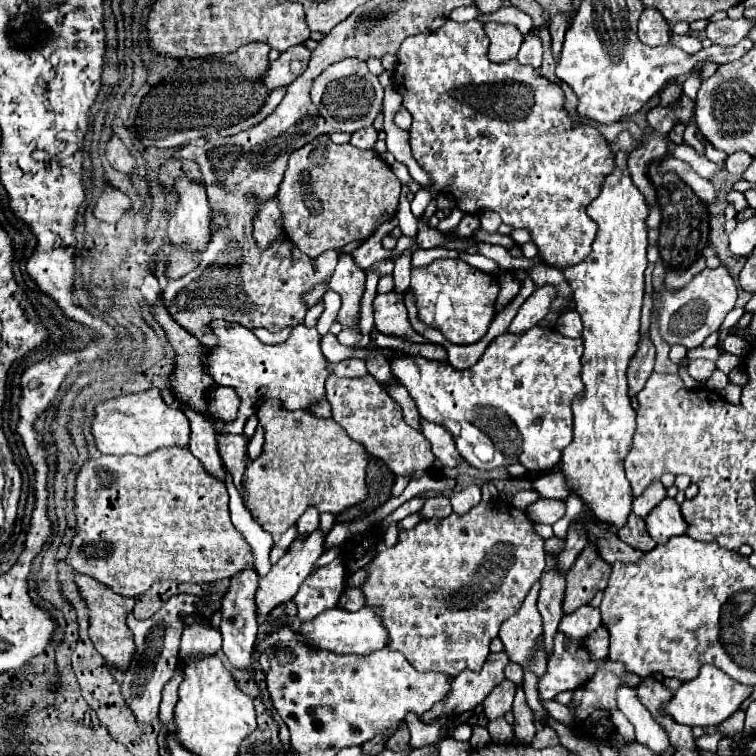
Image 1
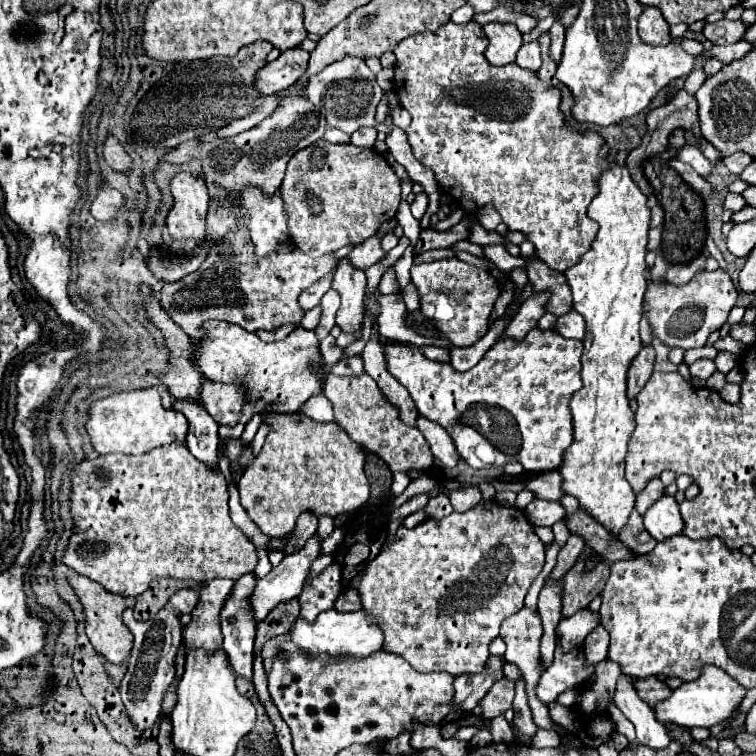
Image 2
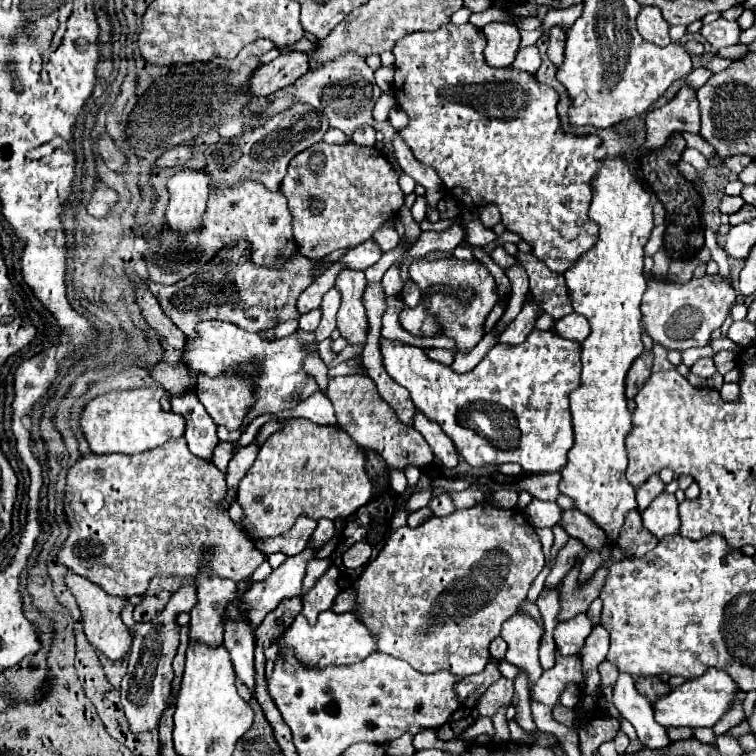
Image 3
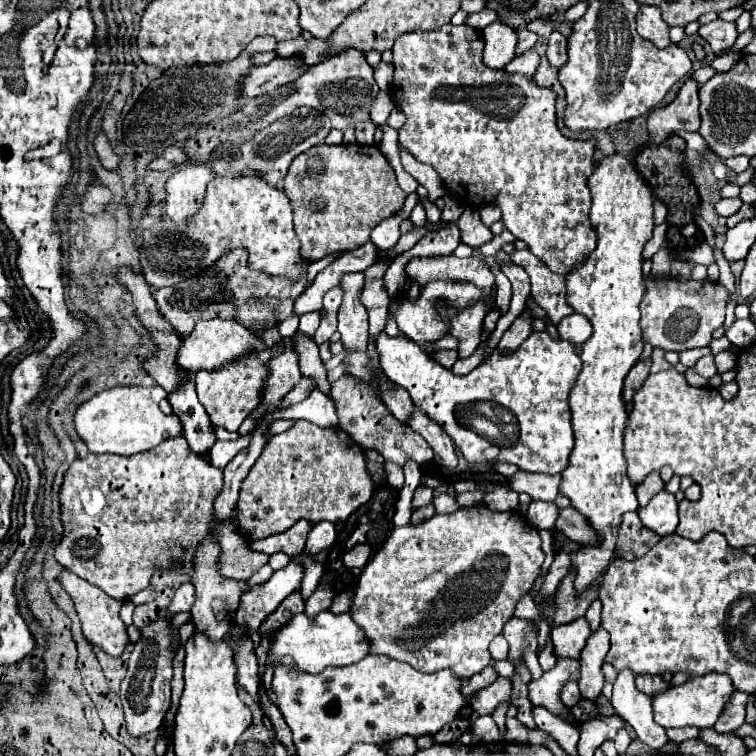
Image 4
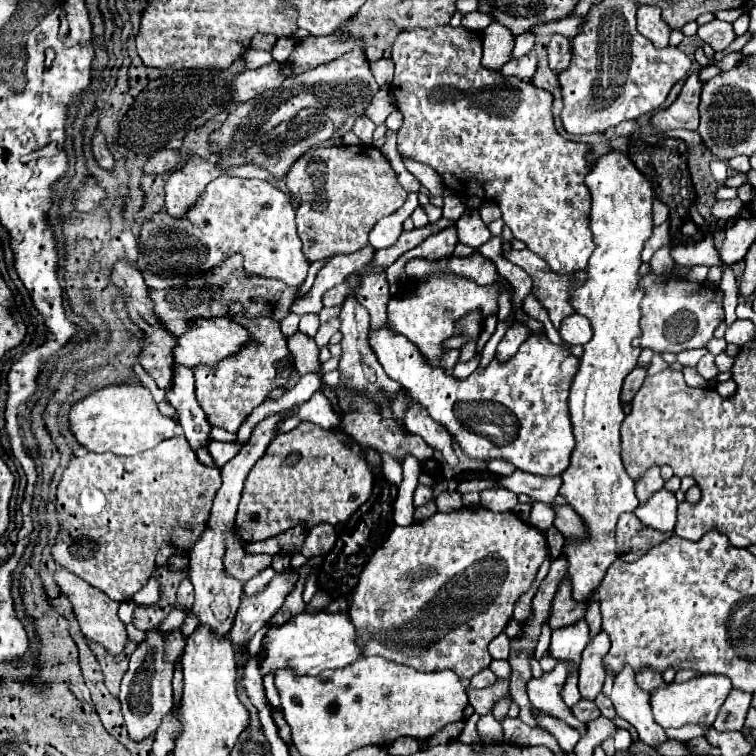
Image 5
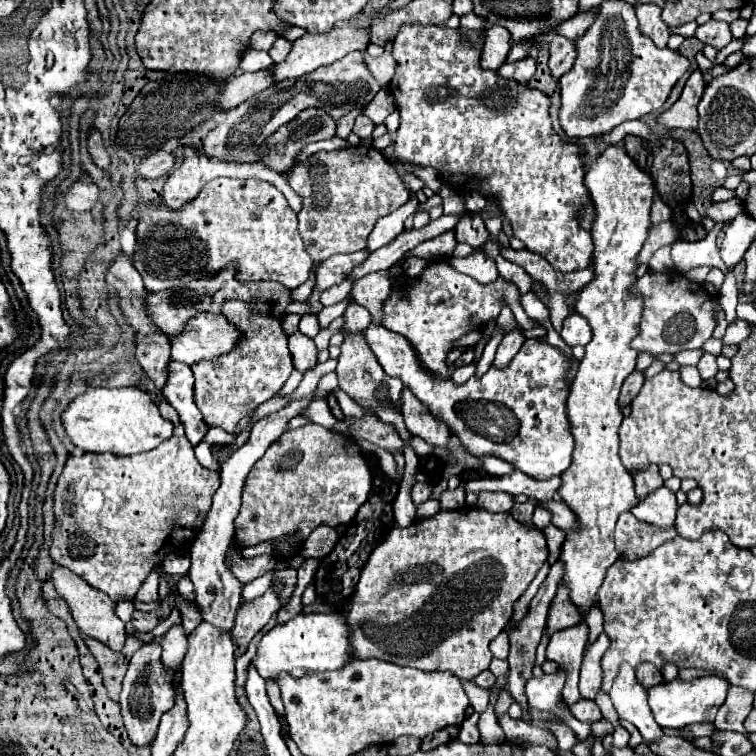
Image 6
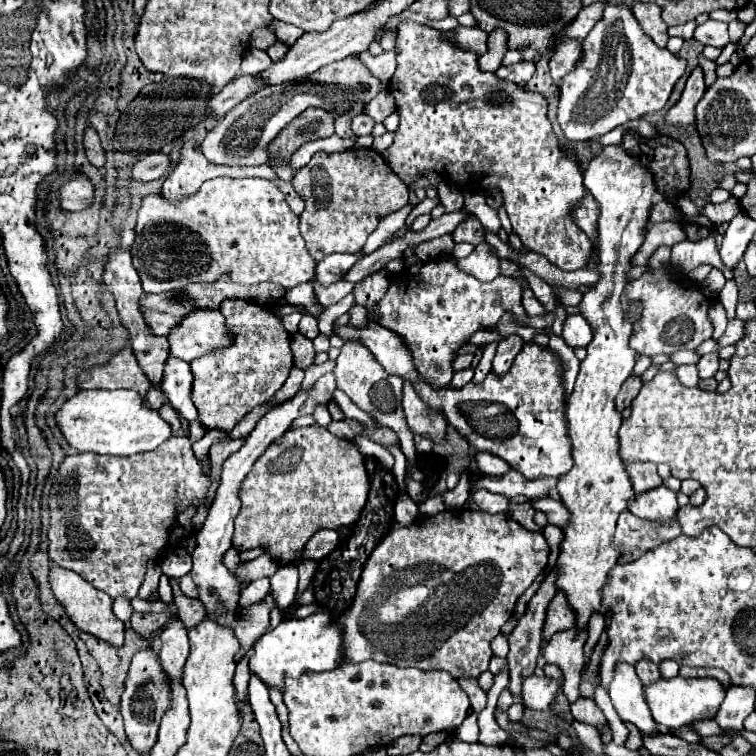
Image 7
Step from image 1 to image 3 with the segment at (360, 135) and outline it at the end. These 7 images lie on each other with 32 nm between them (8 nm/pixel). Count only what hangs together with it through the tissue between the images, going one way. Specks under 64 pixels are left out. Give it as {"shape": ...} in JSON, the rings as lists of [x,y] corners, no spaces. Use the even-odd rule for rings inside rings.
{"shape":[[[360,126],[356,132],[354,132],[354,142],[358,146],[374,146],[376,142],[376,130],[372,126]]]}

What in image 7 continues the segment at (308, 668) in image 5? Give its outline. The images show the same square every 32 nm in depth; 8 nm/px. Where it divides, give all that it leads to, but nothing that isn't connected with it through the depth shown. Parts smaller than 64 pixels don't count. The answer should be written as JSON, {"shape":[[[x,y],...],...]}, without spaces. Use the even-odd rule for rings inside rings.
{"shape":[[[318,612],[302,620],[284,620],[256,642],[254,654],[250,656],[250,672],[256,674],[268,688],[278,688],[284,692],[286,674],[290,678],[298,678],[308,672],[324,672],[340,666],[340,648],[340,626],[332,620],[332,616]]]}

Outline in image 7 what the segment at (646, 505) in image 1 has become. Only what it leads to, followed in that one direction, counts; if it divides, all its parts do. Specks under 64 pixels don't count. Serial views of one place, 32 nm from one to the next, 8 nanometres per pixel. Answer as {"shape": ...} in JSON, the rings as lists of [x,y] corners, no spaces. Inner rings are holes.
{"shape":[[[642,462],[642,464],[626,464],[628,478],[632,482],[632,488],[636,494],[652,490],[662,484],[662,478],[656,472],[656,464],[652,462]]]}

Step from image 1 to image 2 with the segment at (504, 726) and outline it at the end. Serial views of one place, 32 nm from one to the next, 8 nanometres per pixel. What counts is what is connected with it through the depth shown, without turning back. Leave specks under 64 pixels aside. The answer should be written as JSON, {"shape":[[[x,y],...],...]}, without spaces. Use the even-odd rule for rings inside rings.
{"shape":[[[498,714],[490,724],[492,724],[490,732],[492,732],[494,742],[512,742],[512,740],[514,740],[512,730],[510,730],[510,724],[506,722],[504,714]]]}

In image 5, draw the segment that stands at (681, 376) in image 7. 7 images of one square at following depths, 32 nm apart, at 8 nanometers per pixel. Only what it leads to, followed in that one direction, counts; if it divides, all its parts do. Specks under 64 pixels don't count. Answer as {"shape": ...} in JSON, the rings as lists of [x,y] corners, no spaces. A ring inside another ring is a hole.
{"shape":[[[684,368],[682,370],[682,376],[684,376],[684,382],[692,388],[702,388],[706,386],[706,380],[696,372],[696,368]]]}

